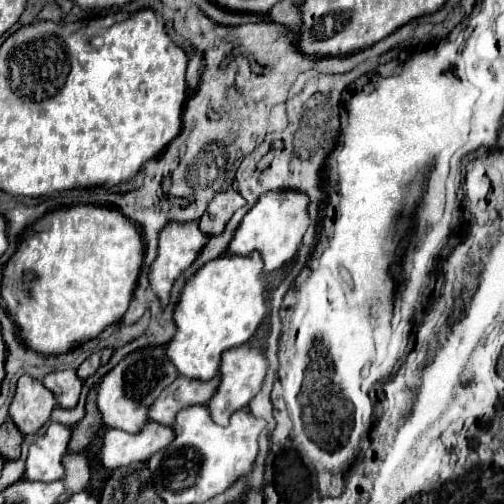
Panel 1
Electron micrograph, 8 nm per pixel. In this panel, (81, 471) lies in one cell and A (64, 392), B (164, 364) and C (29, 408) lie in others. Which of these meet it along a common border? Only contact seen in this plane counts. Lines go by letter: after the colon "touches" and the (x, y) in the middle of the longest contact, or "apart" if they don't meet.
A: apart
B: apart
C: apart

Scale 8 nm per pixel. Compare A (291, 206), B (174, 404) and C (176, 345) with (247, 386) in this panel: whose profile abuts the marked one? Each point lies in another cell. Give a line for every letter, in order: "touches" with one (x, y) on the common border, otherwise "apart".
A: apart
B: touches (214, 391)
C: touches (226, 351)

